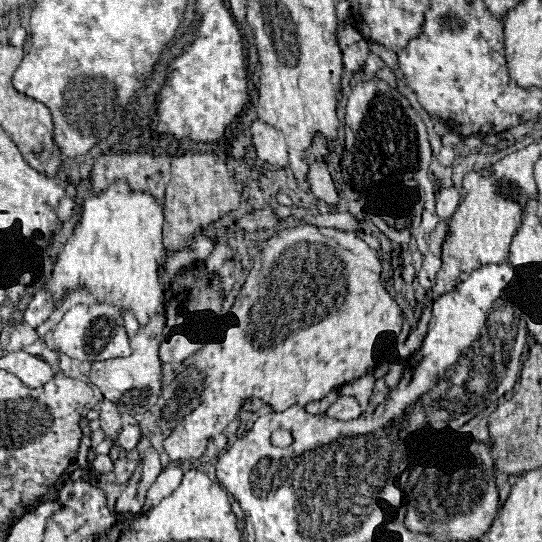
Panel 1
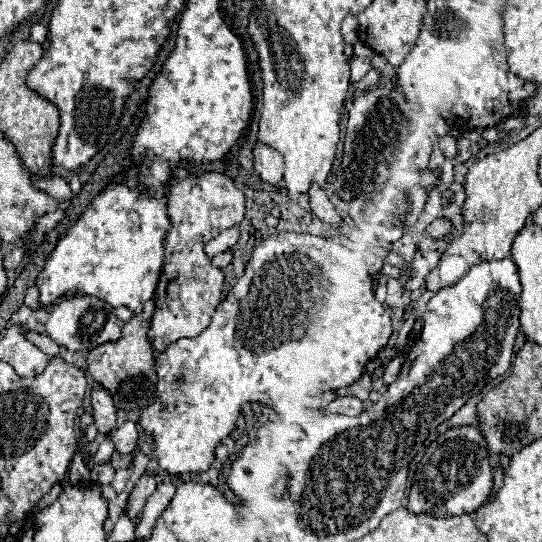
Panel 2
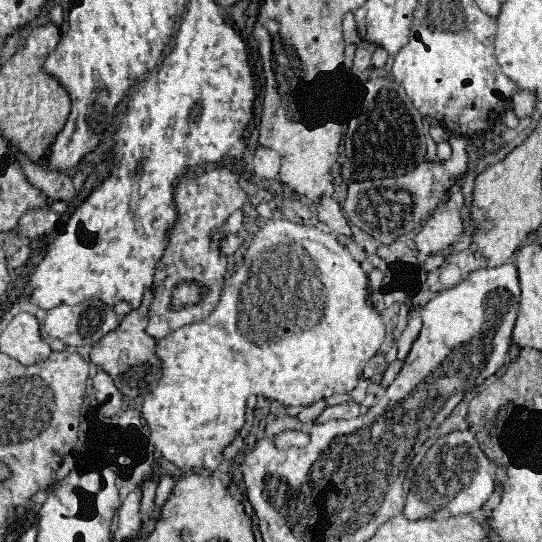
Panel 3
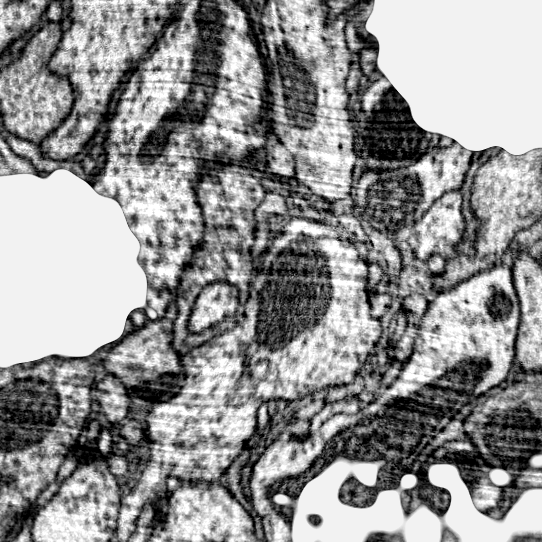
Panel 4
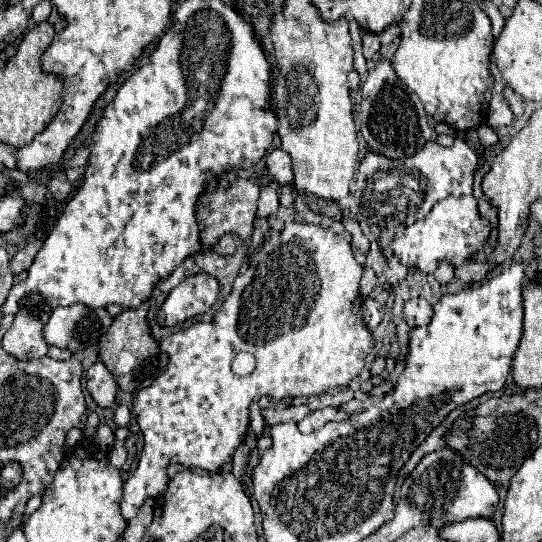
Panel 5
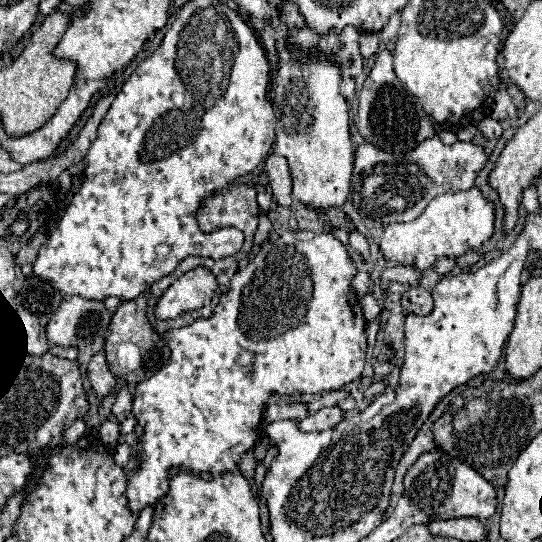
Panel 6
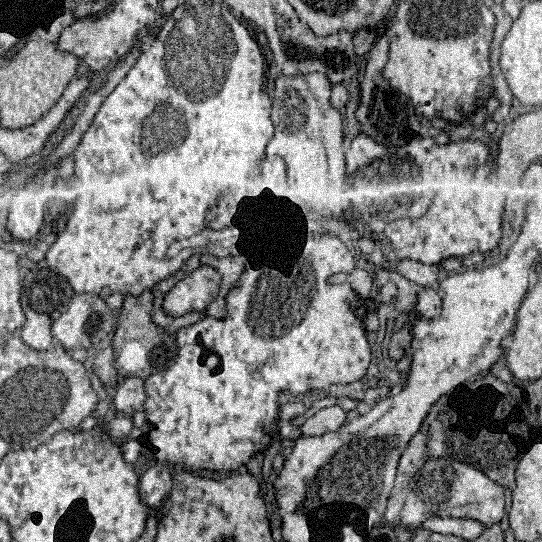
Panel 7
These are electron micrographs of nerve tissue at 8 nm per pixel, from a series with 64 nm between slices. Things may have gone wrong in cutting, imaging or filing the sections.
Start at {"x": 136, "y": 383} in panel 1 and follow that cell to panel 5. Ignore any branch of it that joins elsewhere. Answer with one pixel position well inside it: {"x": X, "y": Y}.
{"x": 130, "y": 332}

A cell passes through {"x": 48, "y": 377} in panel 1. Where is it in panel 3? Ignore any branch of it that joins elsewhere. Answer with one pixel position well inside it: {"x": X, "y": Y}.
{"x": 22, "y": 341}

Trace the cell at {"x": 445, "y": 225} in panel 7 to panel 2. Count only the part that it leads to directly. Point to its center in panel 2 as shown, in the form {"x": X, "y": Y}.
{"x": 438, "y": 229}

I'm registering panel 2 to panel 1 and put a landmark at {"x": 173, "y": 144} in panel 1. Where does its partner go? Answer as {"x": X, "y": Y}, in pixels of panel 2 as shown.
{"x": 174, "y": 160}

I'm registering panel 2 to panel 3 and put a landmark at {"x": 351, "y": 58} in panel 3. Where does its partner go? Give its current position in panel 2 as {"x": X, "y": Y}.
{"x": 351, "y": 61}

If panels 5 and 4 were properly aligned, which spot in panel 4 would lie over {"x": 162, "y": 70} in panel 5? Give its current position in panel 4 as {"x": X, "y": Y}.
{"x": 169, "y": 53}

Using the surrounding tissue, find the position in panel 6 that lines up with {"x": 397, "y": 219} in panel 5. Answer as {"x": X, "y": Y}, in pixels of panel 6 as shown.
{"x": 394, "y": 219}

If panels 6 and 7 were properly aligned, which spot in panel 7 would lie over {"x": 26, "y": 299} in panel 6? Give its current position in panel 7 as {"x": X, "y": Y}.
{"x": 32, "y": 299}

